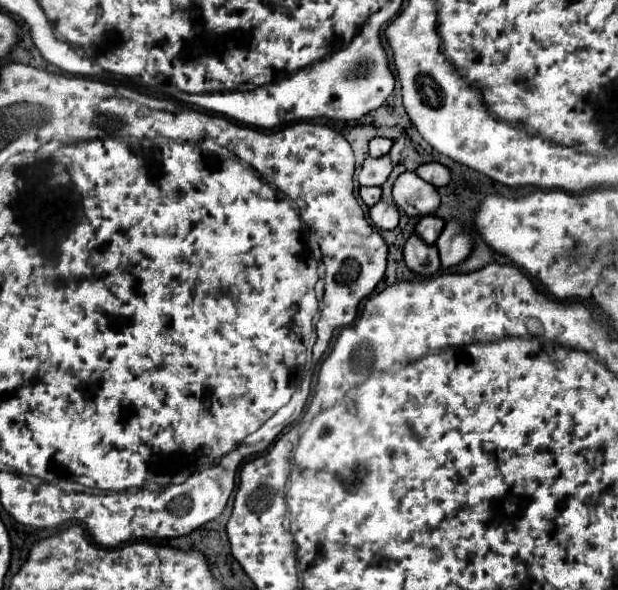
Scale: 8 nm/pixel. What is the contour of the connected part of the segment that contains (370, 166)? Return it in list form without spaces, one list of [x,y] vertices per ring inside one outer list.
[[[383,156],[379,160],[367,158],[363,162],[363,168],[361,168],[357,180],[361,186],[381,186],[389,178],[391,170],[393,170],[393,164],[391,164],[389,156]]]

